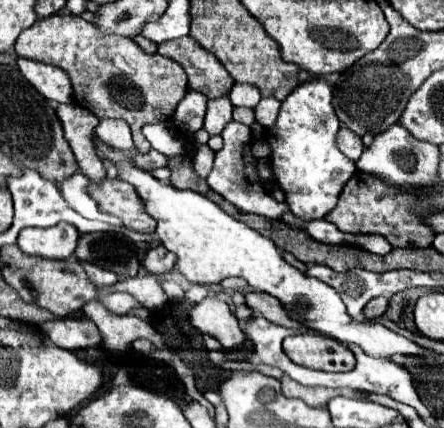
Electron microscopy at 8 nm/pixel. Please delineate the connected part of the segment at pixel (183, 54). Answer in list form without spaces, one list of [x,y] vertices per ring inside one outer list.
[[[179,37],[159,45],[159,53],[177,61],[189,77],[189,89],[199,89],[209,99],[225,97],[233,87],[233,77],[221,67],[219,59],[201,49],[191,37]]]

